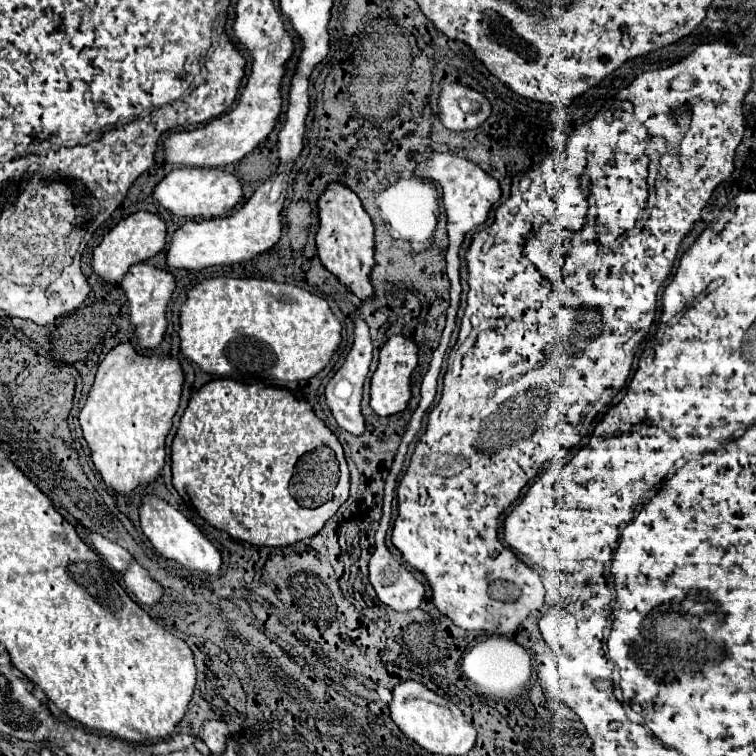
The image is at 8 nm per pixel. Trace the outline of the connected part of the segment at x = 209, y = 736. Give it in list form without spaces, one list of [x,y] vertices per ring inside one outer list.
[[[205,720],[203,728],[199,732],[201,740],[209,746],[213,754],[221,754],[225,748],[225,738],[227,738],[227,724],[223,720]]]

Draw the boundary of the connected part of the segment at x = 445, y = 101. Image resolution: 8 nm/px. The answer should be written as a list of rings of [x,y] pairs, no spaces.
[[[443,84],[439,110],[441,122],[451,130],[481,126],[491,116],[491,104],[487,98],[463,84]]]

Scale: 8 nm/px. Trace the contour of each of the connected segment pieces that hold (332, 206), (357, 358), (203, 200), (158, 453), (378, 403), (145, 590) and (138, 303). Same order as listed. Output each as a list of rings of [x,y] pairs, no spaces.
[[[329,184],[319,198],[319,220],[317,250],[323,266],[361,302],[371,300],[375,296],[375,288],[369,278],[371,268],[375,266],[375,226],[371,216],[363,210],[361,200],[347,186]]]
[[[359,314],[353,320],[355,320],[355,344],[353,344],[349,356],[345,358],[343,366],[339,368],[339,372],[327,384],[325,398],[327,398],[327,404],[329,404],[337,424],[343,430],[351,432],[353,436],[361,436],[365,432],[365,418],[363,418],[363,412],[361,412],[363,384],[365,384],[365,378],[369,374],[369,366],[371,366],[371,360],[373,360],[373,344],[371,344],[371,336],[369,336],[369,328],[367,328],[365,320]]]
[[[177,168],[169,172],[153,192],[155,200],[169,212],[183,218],[217,218],[227,216],[243,198],[239,178],[221,168]]]
[[[131,342],[109,350],[99,364],[87,404],[79,414],[91,460],[105,484],[119,494],[133,494],[137,484],[153,482],[165,464],[165,438],[179,410],[183,368],[173,356],[141,354]]]
[[[393,336],[379,354],[379,366],[371,378],[371,408],[377,416],[403,412],[411,400],[411,376],[417,366],[417,344],[403,336]]]
[[[131,562],[129,570],[123,574],[123,580],[125,580],[127,590],[133,592],[141,604],[147,604],[153,608],[163,602],[163,596],[165,596],[163,586],[159,582],[155,582],[149,576],[149,572],[145,568],[141,568],[137,562]]]
[[[141,262],[129,268],[121,286],[129,300],[129,310],[131,310],[129,322],[135,328],[139,344],[143,348],[157,346],[163,340],[163,334],[167,330],[167,304],[175,292],[175,276],[165,268],[155,268],[147,262]]]

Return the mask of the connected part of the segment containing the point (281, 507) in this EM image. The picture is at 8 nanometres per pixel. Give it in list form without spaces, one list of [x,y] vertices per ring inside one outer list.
[[[215,378],[199,388],[181,416],[181,424],[177,436],[173,440],[173,454],[171,454],[171,470],[173,470],[173,486],[179,496],[195,506],[201,518],[205,518],[217,530],[227,532],[231,538],[249,542],[255,546],[291,546],[299,540],[315,536],[325,522],[339,510],[339,506],[349,498],[349,468],[343,456],[343,446],[337,436],[325,426],[325,422],[313,412],[313,406],[307,400],[297,400],[289,390],[279,386],[265,386],[265,384],[241,384],[229,378]]]

